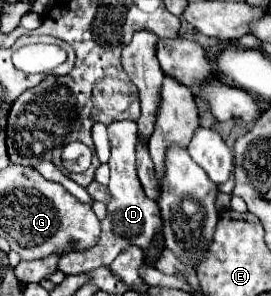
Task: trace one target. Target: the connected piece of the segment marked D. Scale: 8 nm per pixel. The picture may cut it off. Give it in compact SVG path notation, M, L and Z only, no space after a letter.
M116 121L108 125L108 137L112 145L112 155L110 155L110 183L108 183L108 215L102 221L102 237L92 251L78 251L78 253L68 253L60 257L56 269L62 271L64 275L80 275L80 273L90 273L90 269L98 267L108 267L126 247L136 245L142 249L144 259L148 261L158 261L162 257L162 247L156 243L156 235L162 235L162 217L158 203L148 199L144 195L144 189L138 181L136 175L136 143L138 143L138 133L136 133L136 121Z

